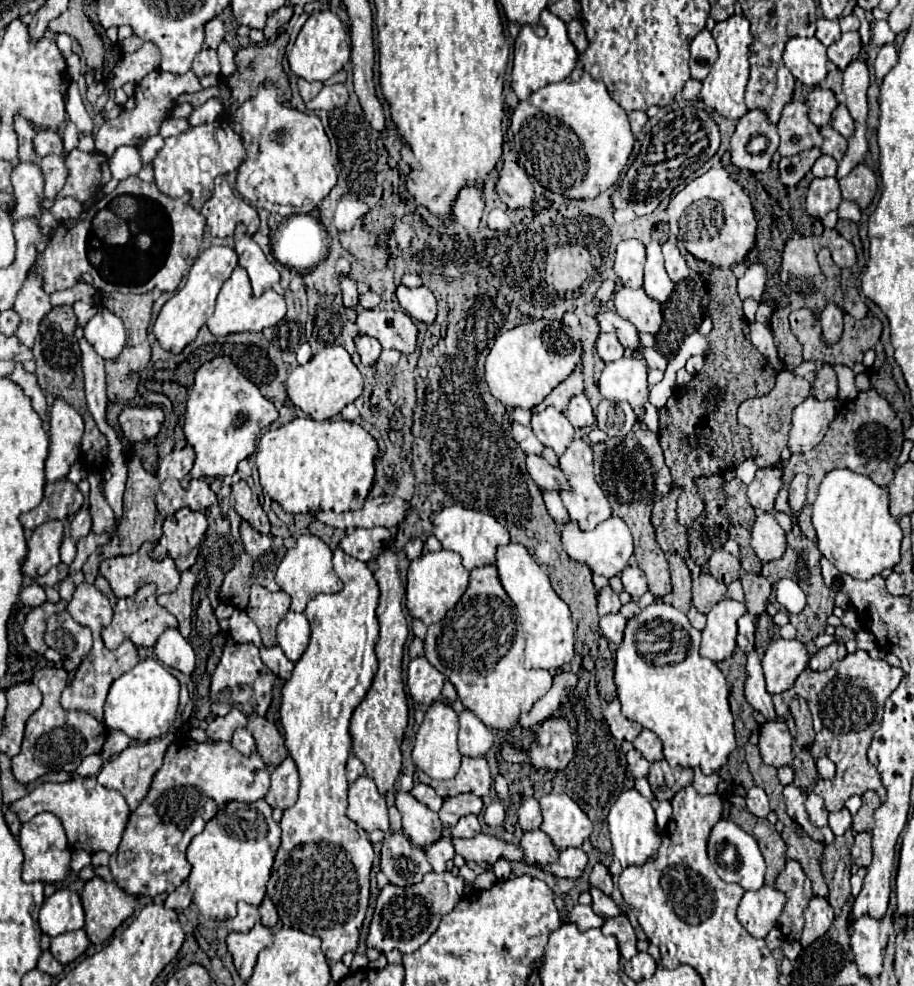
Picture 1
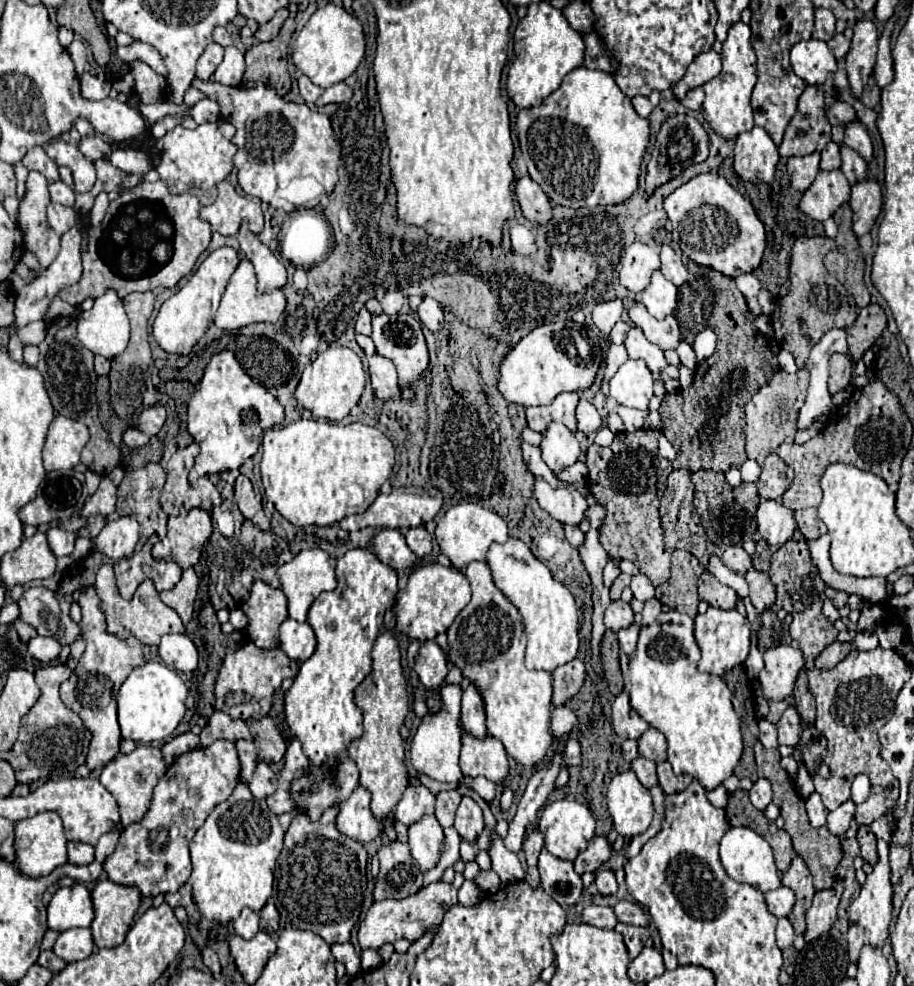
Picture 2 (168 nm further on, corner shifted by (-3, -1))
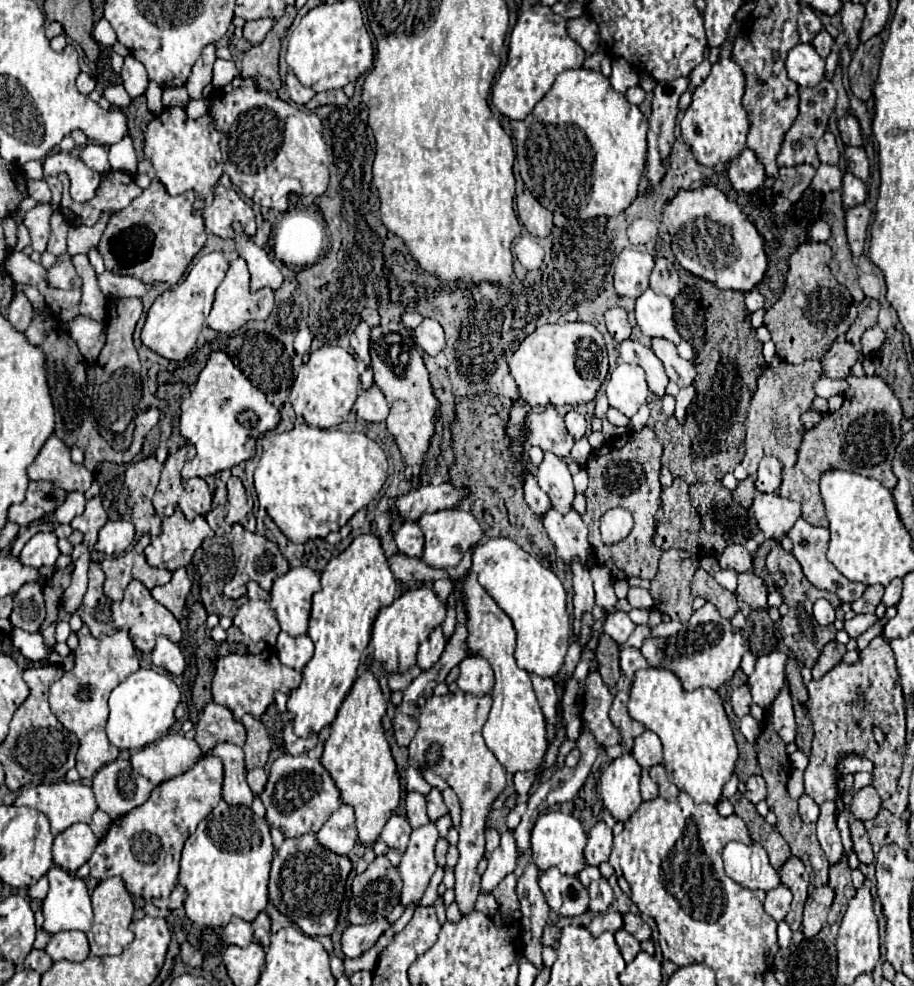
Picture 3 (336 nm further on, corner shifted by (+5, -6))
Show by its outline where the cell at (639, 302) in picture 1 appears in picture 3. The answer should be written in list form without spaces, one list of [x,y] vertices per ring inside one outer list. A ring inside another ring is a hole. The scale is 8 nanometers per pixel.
[[[652,338],[650,340],[650,348],[662,360],[662,364],[664,364],[666,374],[668,374],[670,380],[674,380],[680,388],[692,384],[692,380],[696,376],[696,370],[692,366],[692,362],[680,358],[680,354],[676,352],[676,346],[670,344],[670,340]]]

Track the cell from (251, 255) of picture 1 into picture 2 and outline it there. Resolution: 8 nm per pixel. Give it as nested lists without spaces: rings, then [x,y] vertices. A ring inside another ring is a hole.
[[[244,219],[238,231],[240,249],[246,255],[246,259],[252,261],[256,275],[258,275],[258,291],[274,291],[286,285],[286,269],[276,259],[276,255],[248,229],[248,221]]]

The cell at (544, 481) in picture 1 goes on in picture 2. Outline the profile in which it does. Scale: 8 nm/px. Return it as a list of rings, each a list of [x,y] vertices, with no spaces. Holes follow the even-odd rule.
[[[536,479],[534,495],[540,507],[562,525],[580,525],[580,521],[584,519],[584,511],[588,509],[586,499],[578,491],[570,487],[552,489],[544,479]]]

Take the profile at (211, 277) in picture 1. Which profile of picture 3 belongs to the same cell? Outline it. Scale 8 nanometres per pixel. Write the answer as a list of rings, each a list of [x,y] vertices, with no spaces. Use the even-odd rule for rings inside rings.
[[[210,252],[204,254],[190,270],[190,274],[164,294],[156,298],[152,308],[148,310],[146,324],[142,328],[142,344],[154,350],[156,354],[164,356],[166,360],[184,360],[188,352],[196,346],[196,338],[204,328],[206,316],[210,314],[212,302],[214,302],[214,292],[224,280],[228,270],[228,260],[222,252]]]

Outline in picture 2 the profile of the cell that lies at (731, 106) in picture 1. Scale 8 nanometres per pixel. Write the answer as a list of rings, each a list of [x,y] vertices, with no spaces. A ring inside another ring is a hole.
[[[738,21],[732,29],[728,39],[722,47],[722,71],[718,77],[704,83],[706,99],[702,105],[704,119],[710,123],[716,135],[724,139],[736,139],[740,133],[746,133],[754,127],[752,119],[752,107],[750,107],[750,95],[756,83],[756,55],[750,45],[750,27],[742,21]]]

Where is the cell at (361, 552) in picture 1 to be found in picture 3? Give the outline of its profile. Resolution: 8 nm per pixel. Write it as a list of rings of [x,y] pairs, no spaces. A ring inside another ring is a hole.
[[[400,552],[392,554],[388,558],[388,564],[390,564],[390,570],[392,570],[394,578],[398,578],[404,586],[410,586],[412,582],[414,584],[432,584],[438,578],[446,578],[448,576],[446,570],[428,566],[420,558],[410,558],[410,556],[400,554]]]

